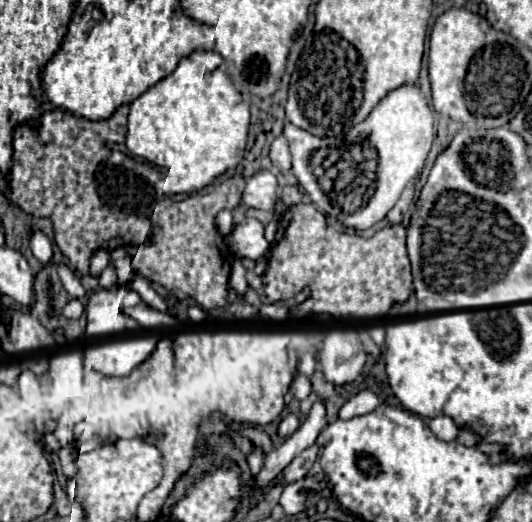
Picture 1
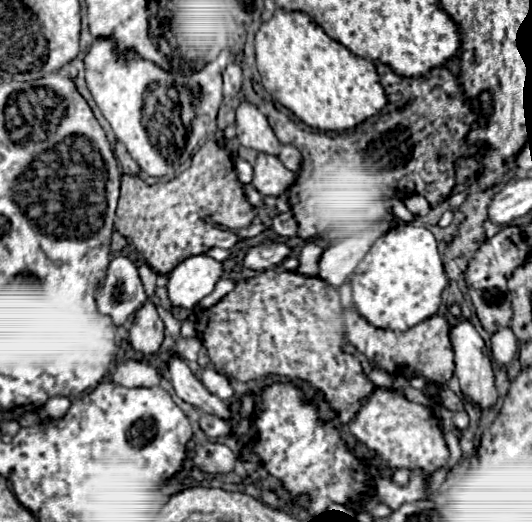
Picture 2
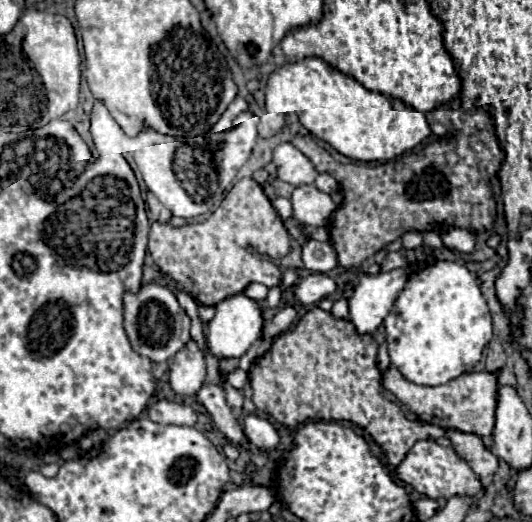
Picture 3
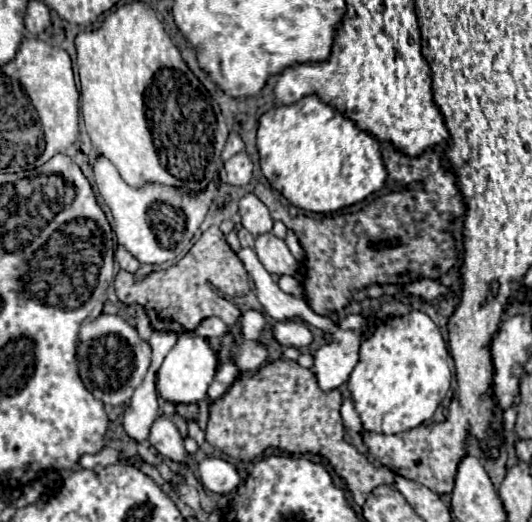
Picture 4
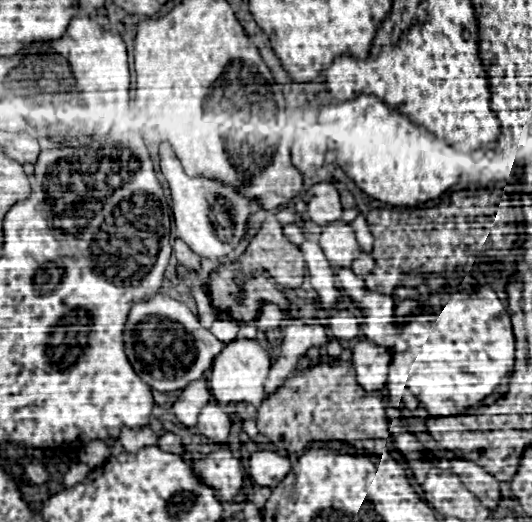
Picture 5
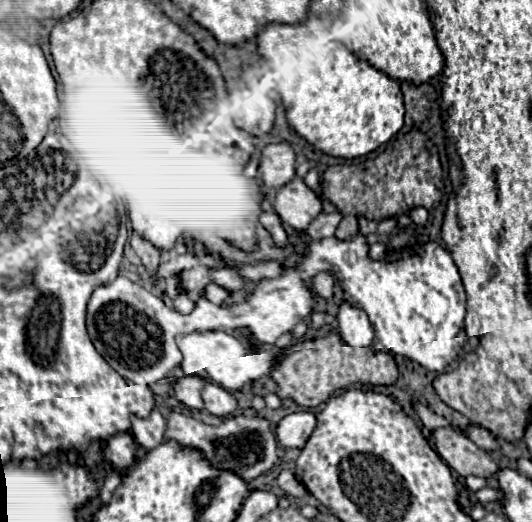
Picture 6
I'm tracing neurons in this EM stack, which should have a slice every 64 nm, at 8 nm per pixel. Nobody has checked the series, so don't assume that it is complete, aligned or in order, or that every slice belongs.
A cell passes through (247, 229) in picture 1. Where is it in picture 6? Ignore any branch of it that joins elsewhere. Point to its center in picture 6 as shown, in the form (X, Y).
(297, 204)

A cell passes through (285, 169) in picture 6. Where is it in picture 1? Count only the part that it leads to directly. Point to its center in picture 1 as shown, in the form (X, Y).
(258, 193)

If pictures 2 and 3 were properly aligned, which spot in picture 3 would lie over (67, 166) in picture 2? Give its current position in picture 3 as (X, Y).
(88, 208)

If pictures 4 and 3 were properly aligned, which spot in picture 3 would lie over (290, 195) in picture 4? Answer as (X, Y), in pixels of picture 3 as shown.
(339, 146)

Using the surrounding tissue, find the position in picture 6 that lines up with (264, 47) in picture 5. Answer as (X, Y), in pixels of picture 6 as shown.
(184, 26)

